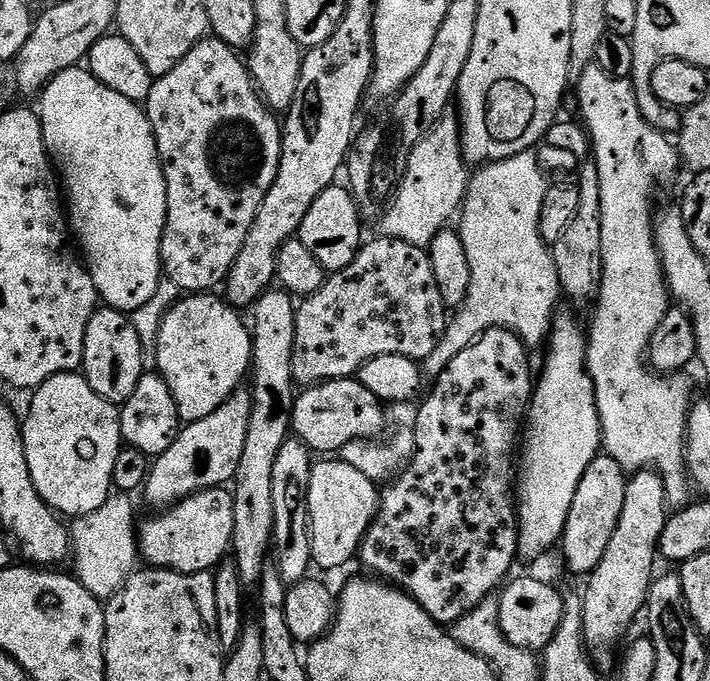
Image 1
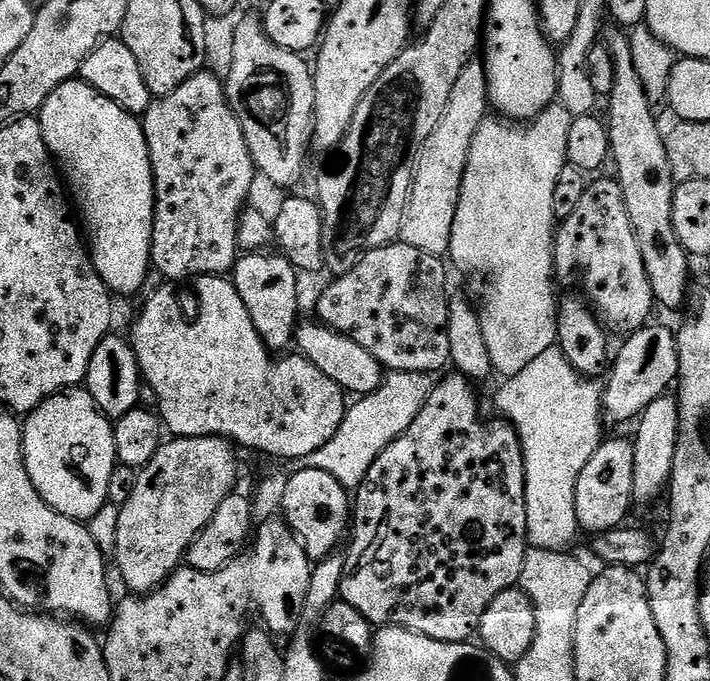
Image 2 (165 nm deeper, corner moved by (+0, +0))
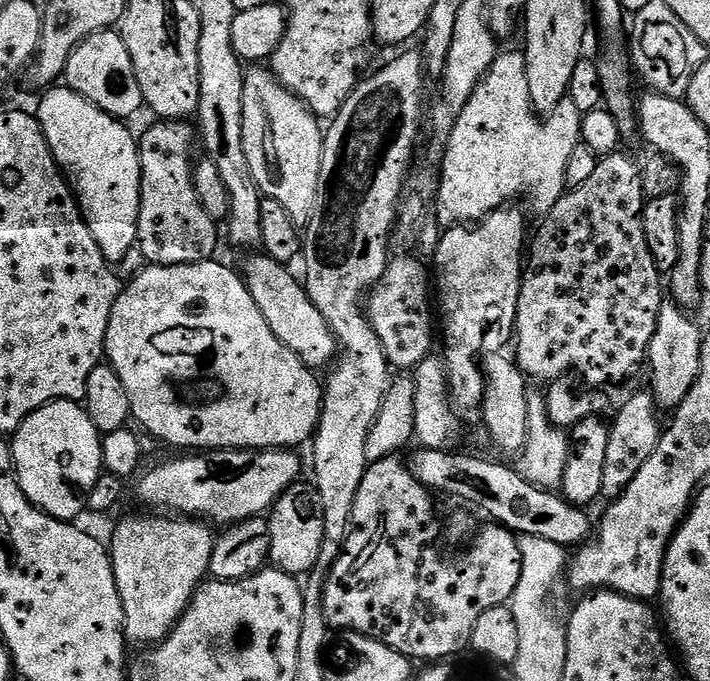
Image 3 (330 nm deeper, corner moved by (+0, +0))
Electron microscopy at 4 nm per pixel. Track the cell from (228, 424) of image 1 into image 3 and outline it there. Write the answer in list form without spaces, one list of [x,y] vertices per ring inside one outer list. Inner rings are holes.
[[[144,514],[148,516],[132,516],[129,520],[124,520],[112,532],[112,544],[110,543],[110,555],[112,558],[112,569],[114,570],[114,578],[118,586],[118,594],[122,598],[122,610],[124,611],[124,635],[127,643],[144,644],[140,646],[155,646],[160,641],[165,640],[172,633],[172,627],[180,621],[184,611],[188,609],[189,604],[192,603],[192,596],[195,594],[197,588],[205,583],[206,577],[209,575],[208,567],[210,566],[210,558],[214,554],[214,546],[216,545],[216,536],[213,529],[209,527],[203,519],[200,518],[164,518],[168,520],[159,520],[159,515]]]

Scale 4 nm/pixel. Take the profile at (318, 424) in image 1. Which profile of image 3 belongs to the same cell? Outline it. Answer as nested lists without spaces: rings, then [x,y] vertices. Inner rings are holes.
[[[219,259],[202,260],[198,264],[175,264],[174,266],[155,266],[145,267],[143,272],[139,272],[137,276],[133,276],[131,280],[123,285],[122,291],[118,299],[114,302],[114,310],[110,314],[110,326],[106,330],[106,342],[104,350],[106,353],[107,363],[112,365],[113,370],[118,374],[118,378],[122,378],[122,386],[126,386],[126,394],[130,398],[130,406],[132,407],[131,419],[137,420],[150,435],[156,440],[161,440],[164,444],[173,444],[176,448],[184,448],[180,450],[259,450],[262,448],[283,448],[285,450],[299,449],[299,444],[307,445],[312,437],[316,434],[316,427],[320,424],[320,415],[322,414],[322,406],[324,405],[324,384],[322,383],[313,369],[307,368],[298,358],[298,354],[294,354],[286,346],[282,346],[282,342],[278,342],[278,338],[274,338],[274,330],[270,330],[270,326],[266,326],[266,318],[262,318],[262,310],[258,310],[258,306],[254,306],[254,298],[250,298],[250,290],[248,285],[244,283],[239,271],[231,272],[224,264],[219,264]]]

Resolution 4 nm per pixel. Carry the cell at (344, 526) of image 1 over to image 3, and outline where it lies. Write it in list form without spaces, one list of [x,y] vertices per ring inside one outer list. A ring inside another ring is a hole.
[[[297,482],[290,485],[276,499],[266,516],[270,530],[268,558],[271,567],[297,578],[307,577],[315,570],[324,537],[322,498],[318,494],[315,483],[304,483]]]

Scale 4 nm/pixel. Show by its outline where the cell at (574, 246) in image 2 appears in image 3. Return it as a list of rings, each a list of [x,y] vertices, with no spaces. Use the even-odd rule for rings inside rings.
[[[624,150],[612,152],[600,159],[598,170],[594,170],[587,182],[565,191],[564,197],[543,217],[544,225],[536,241],[530,244],[514,325],[514,359],[529,381],[562,380],[572,374],[568,372],[577,372],[585,385],[600,390],[608,386],[604,384],[620,384],[630,379],[640,364],[642,368],[645,363],[666,292],[660,289],[662,270],[656,265],[637,223],[636,192],[638,196],[641,191],[641,175],[641,165],[636,165]],[[635,220],[636,224],[632,224]],[[627,224],[632,224],[628,232],[620,232]]]

